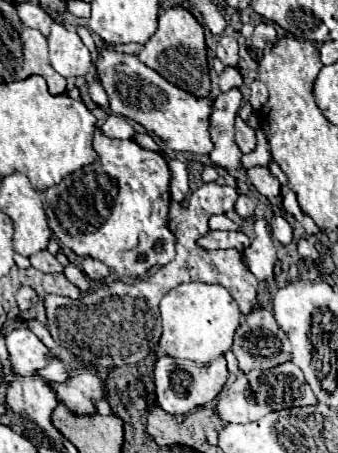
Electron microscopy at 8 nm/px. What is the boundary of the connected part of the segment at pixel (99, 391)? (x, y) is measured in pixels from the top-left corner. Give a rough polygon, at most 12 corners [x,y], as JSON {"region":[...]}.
{"region":[[91,369],[51,383],[59,401],[77,415],[95,413],[105,395]]}

